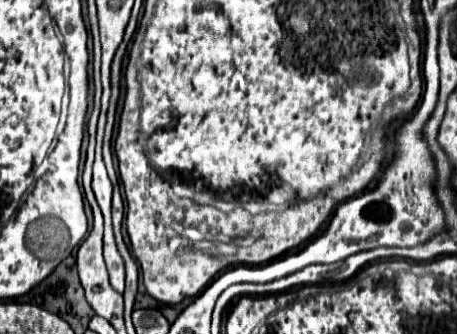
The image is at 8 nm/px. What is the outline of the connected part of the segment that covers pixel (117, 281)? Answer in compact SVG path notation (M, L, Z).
M112 266L112 268L108 268L108 276L110 276L112 288L122 294L122 292L124 292L124 268Z

